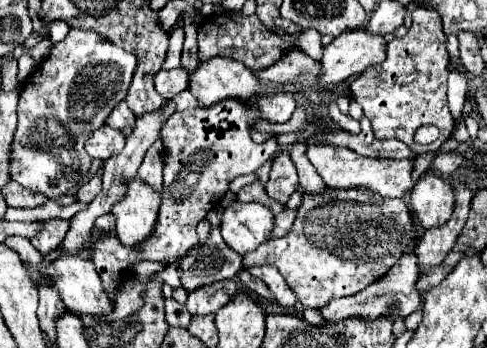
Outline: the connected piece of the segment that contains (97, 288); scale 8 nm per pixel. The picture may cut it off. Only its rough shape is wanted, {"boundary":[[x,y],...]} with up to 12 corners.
{"boundary":[[55,259],[37,285],[49,281],[65,307],[107,315],[113,303],[89,259]]}

